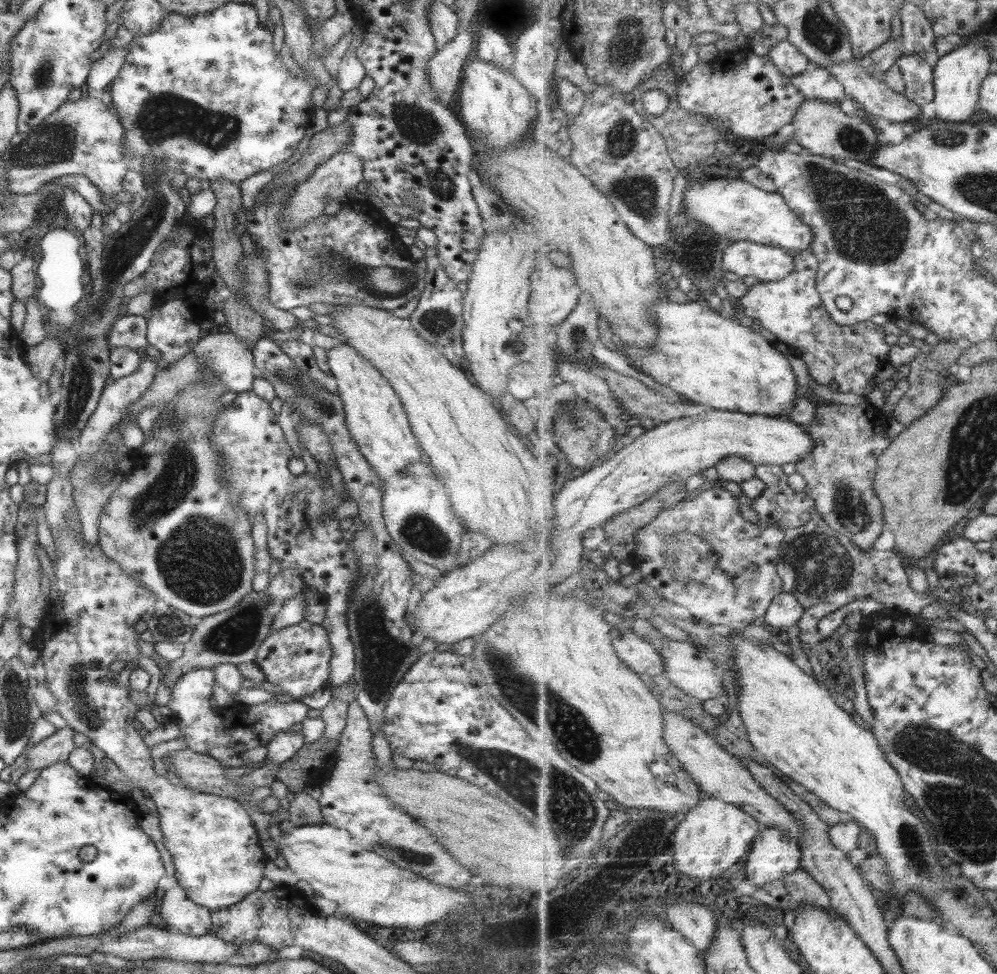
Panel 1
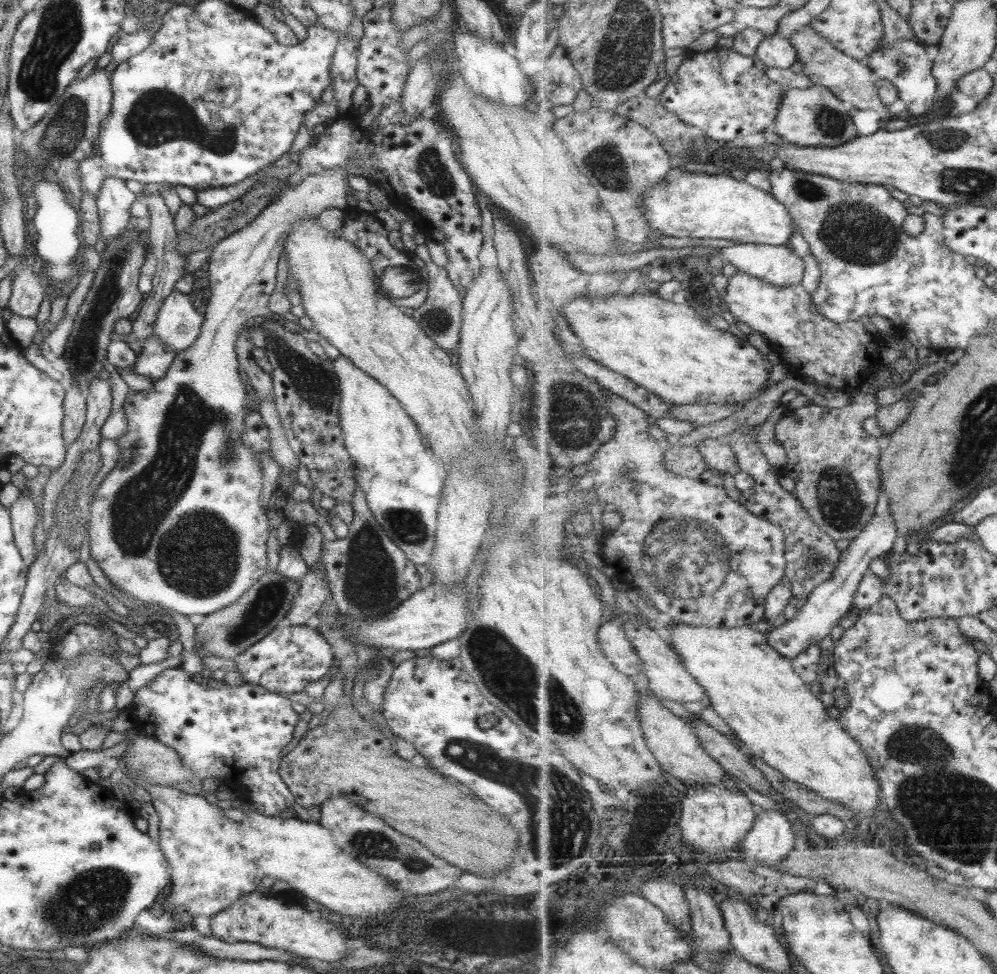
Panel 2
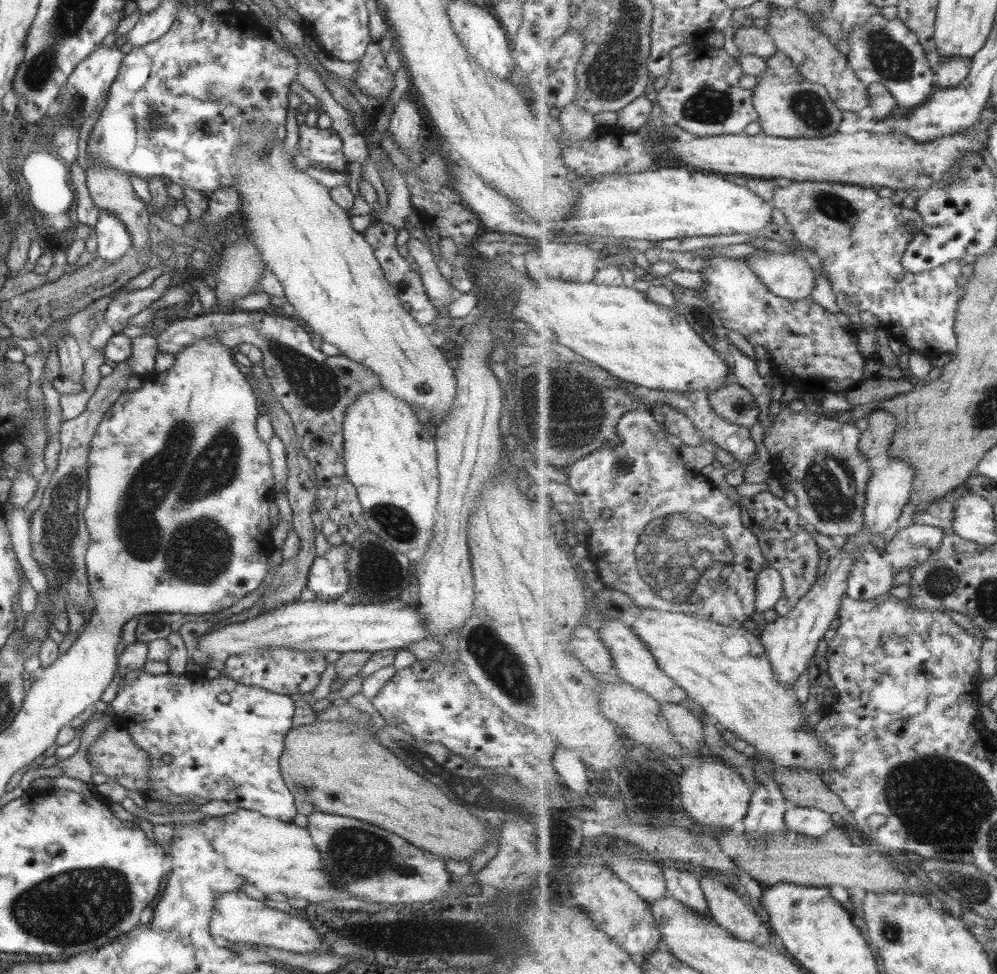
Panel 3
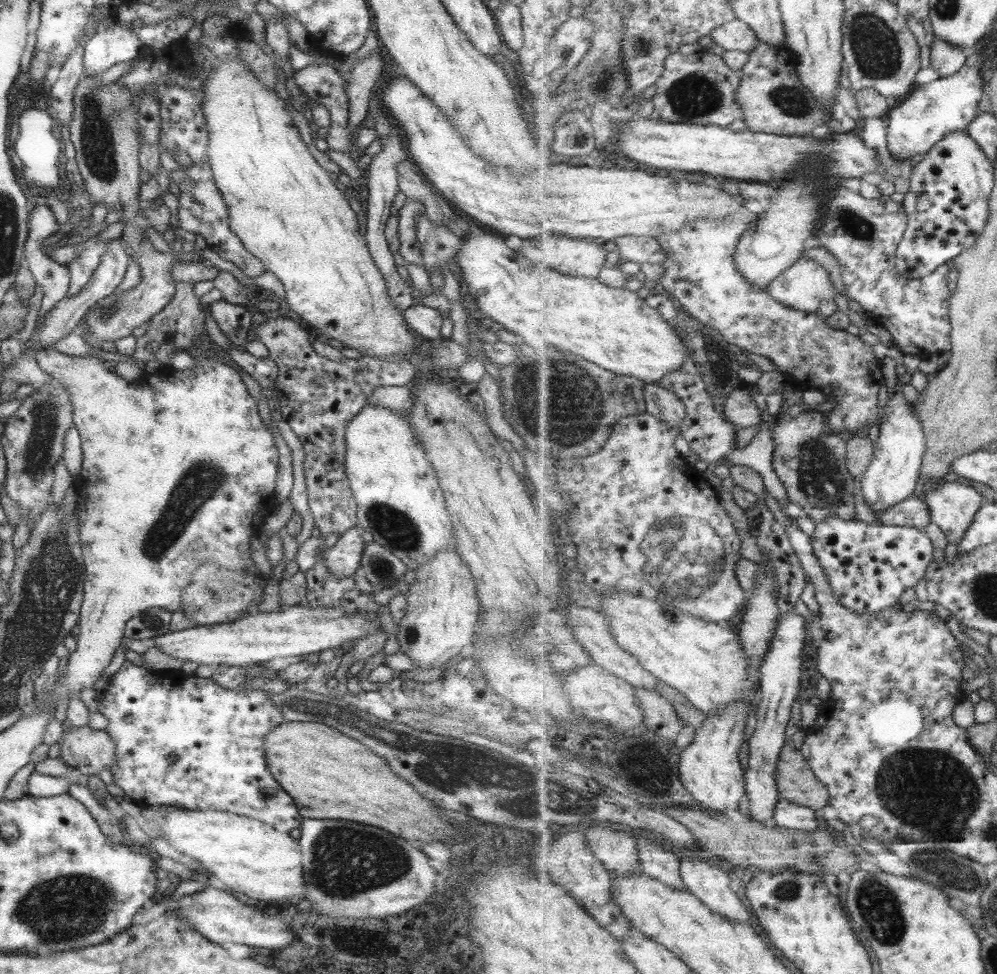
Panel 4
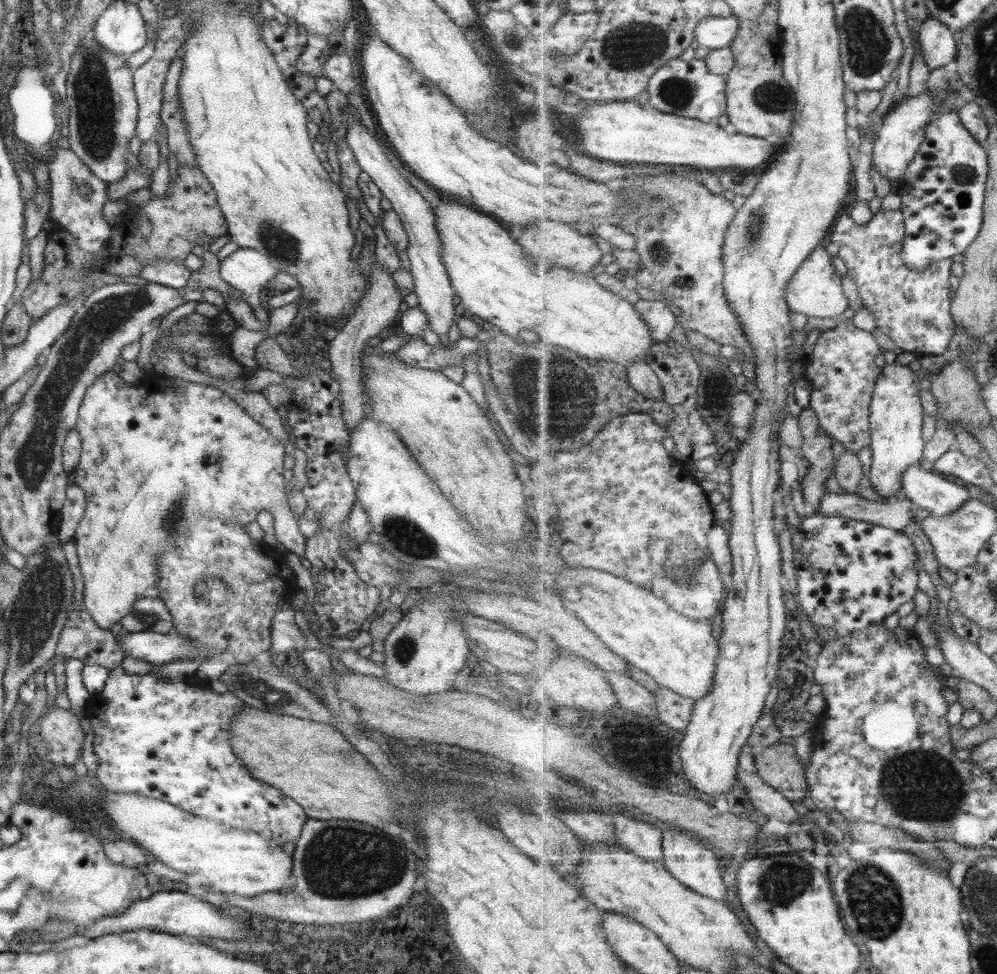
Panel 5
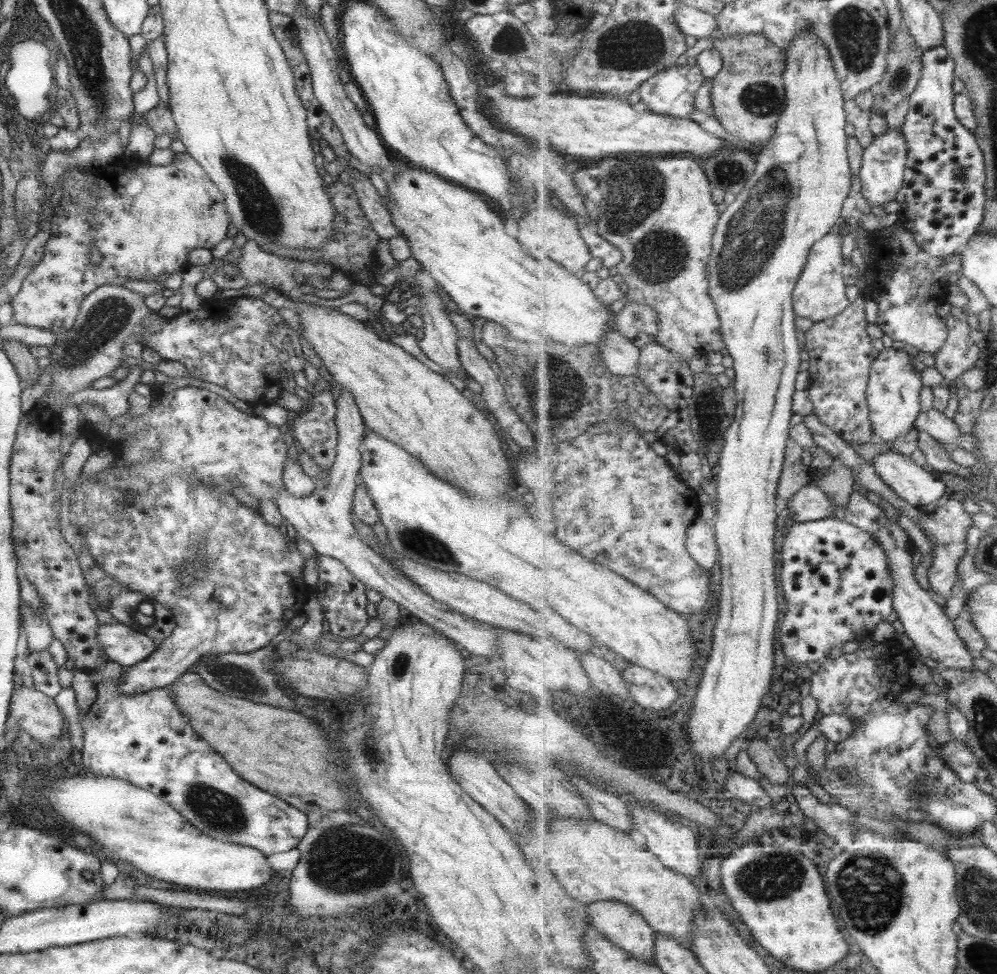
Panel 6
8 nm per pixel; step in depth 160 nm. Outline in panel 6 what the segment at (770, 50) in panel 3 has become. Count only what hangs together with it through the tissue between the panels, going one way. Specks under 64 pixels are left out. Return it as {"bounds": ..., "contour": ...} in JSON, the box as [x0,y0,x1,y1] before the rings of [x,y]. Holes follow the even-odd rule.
{"bounds":[676,6,720,40],"contour":[[[678,6],[676,23],[685,34],[693,35],[697,39],[708,38],[715,40],[720,36],[718,34],[717,17],[692,6]]]}

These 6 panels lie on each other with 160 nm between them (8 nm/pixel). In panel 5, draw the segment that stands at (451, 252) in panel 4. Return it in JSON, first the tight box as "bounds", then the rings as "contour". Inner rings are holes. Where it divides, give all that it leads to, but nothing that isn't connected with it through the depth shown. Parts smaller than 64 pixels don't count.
{"bounds":[344,121,460,337],"contour":[[[349,121],[345,130],[344,141],[355,157],[360,172],[370,177],[373,185],[380,194],[389,201],[391,209],[399,217],[403,231],[407,235],[407,253],[409,260],[409,272],[413,281],[412,292],[417,298],[416,310],[420,310],[427,316],[427,325],[437,337],[447,335],[453,324],[453,319],[460,312],[453,289],[449,284],[445,267],[441,263],[441,245],[435,231],[435,217],[418,192],[404,178],[399,176],[397,170],[391,165],[387,156],[383,153],[385,143],[377,132],[370,132],[357,121]]]}

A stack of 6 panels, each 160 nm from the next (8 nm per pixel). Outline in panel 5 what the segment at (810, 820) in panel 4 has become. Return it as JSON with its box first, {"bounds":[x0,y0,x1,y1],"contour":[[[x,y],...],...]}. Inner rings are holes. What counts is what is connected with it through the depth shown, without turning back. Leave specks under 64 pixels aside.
{"bounds":[746,782,801,822],"contour":[[[763,782],[761,786],[746,788],[752,806],[757,808],[767,818],[774,817],[783,822],[793,822],[801,818],[795,806],[787,797],[775,790],[771,785]]]}

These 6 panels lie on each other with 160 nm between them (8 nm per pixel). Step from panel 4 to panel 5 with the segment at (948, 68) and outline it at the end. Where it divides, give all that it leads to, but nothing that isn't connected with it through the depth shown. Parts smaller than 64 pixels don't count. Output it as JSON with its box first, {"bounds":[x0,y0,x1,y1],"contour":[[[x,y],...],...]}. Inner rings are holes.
{"bounds":[920,16,958,70],"contour":[[[930,16],[922,24],[920,44],[931,70],[953,65],[956,62],[958,42],[955,33],[940,20]]]}

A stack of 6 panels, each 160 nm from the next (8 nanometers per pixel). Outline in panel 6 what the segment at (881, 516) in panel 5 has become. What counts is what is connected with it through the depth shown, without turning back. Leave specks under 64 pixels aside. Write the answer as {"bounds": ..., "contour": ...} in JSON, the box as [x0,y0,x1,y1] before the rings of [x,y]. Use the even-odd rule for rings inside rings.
{"bounds":[787,485,836,522],"contour":[[[804,485],[799,492],[792,494],[787,504],[789,517],[797,522],[809,522],[834,516],[836,504],[817,485]]]}

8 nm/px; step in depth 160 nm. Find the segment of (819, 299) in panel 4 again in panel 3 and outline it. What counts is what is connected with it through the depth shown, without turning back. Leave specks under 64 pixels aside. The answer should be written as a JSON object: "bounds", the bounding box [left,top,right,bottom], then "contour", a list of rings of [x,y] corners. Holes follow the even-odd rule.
{"bounds":[746,250,815,300],"contour":[[[755,250],[746,261],[777,296],[803,300],[815,290],[815,270],[799,253],[773,254]]]}

